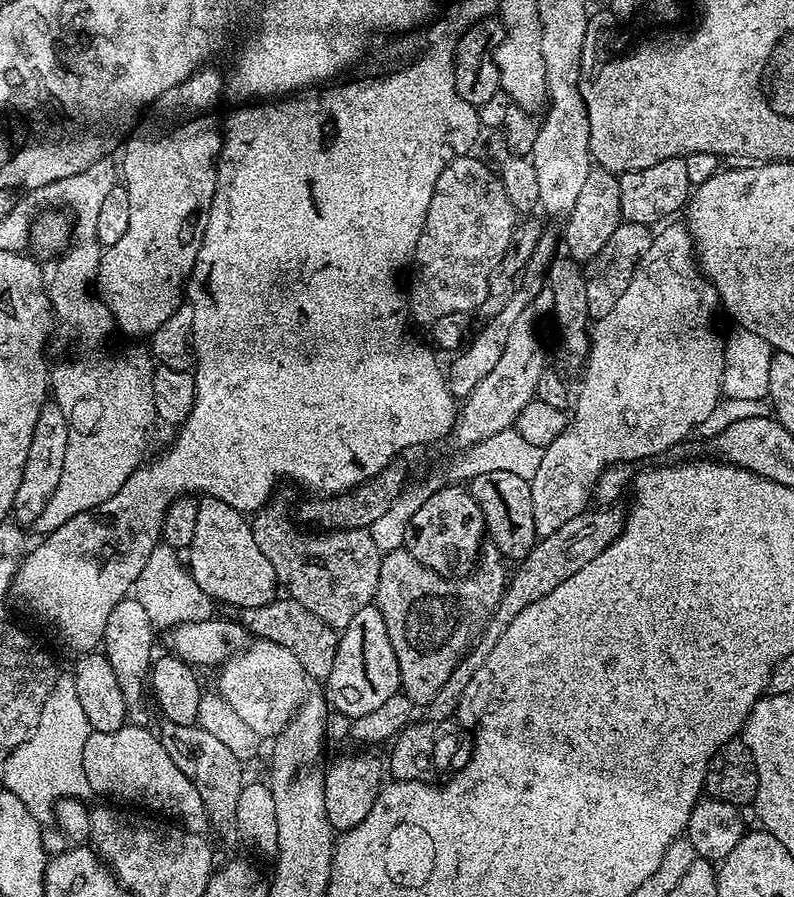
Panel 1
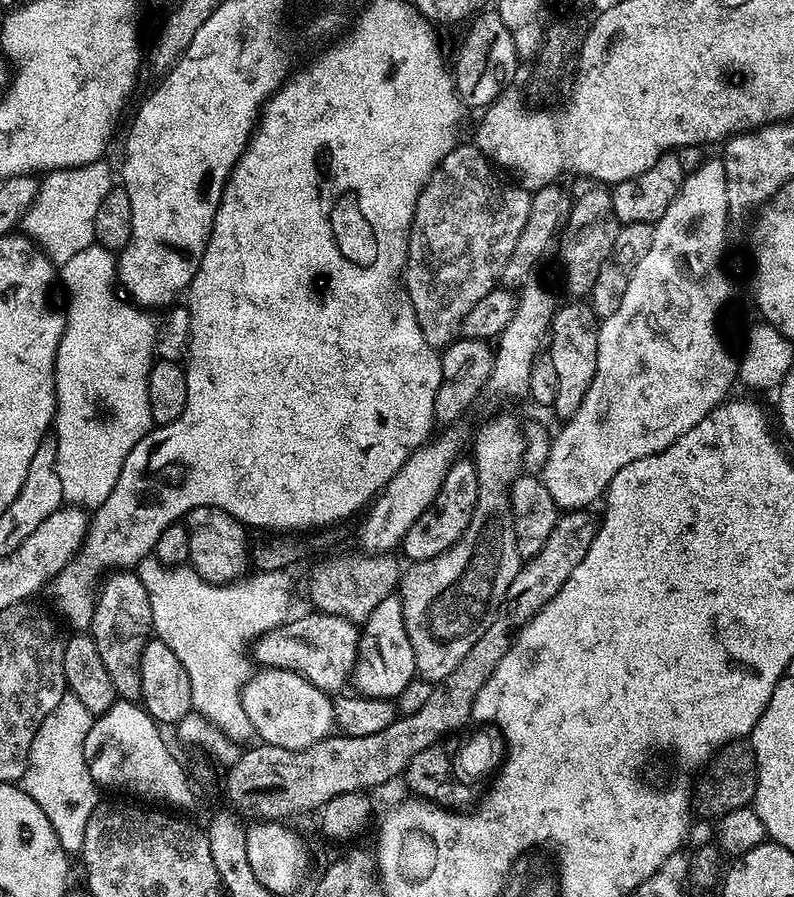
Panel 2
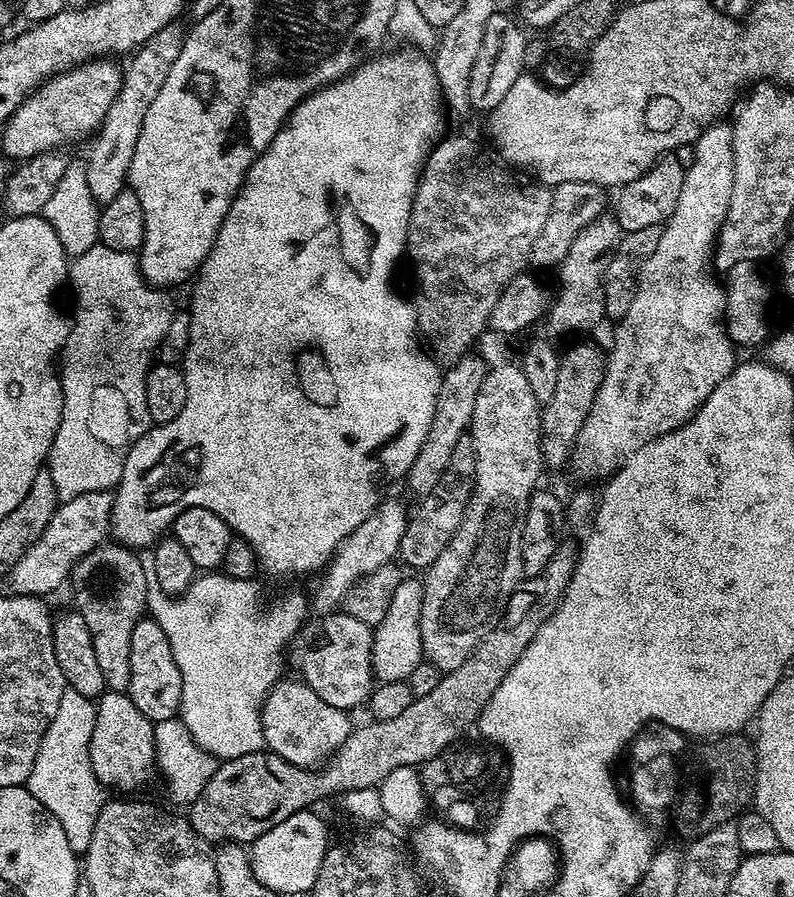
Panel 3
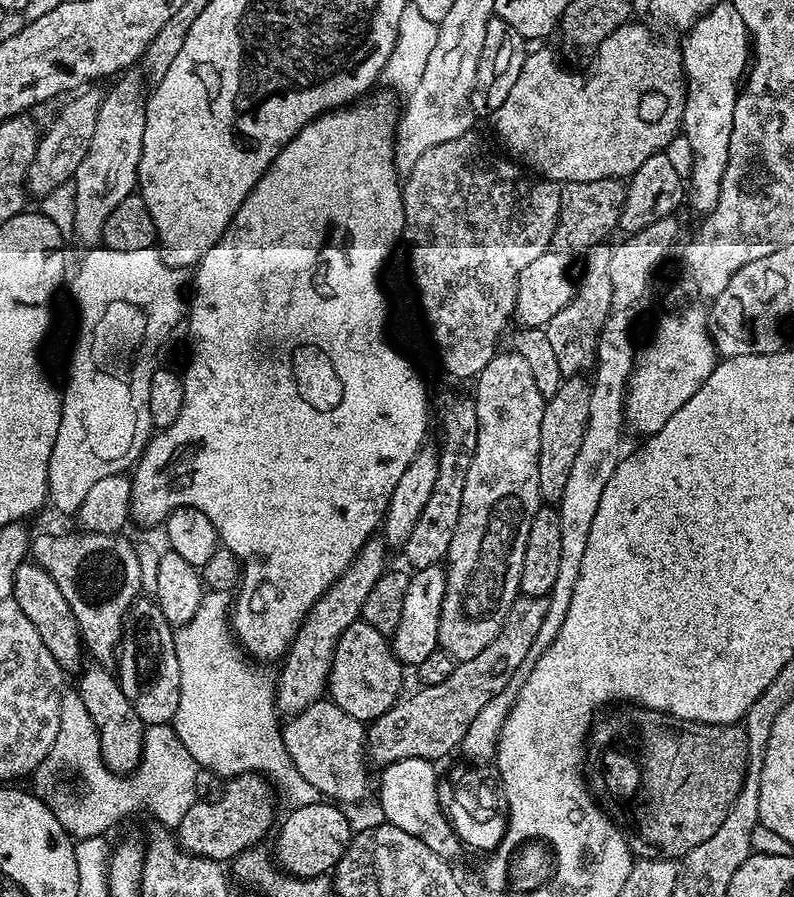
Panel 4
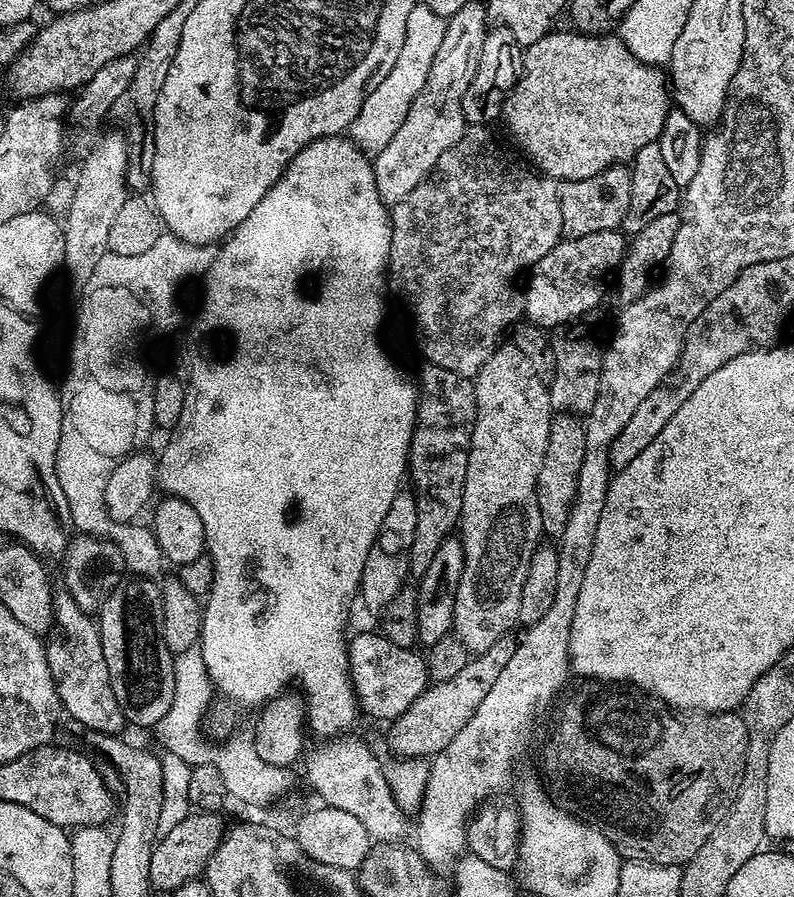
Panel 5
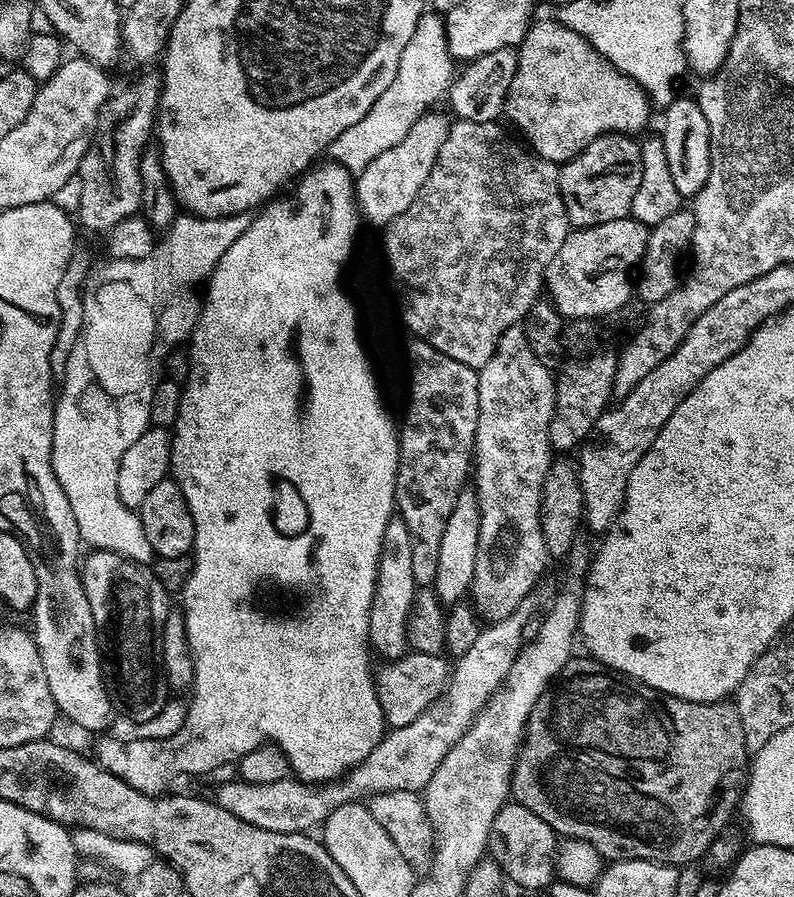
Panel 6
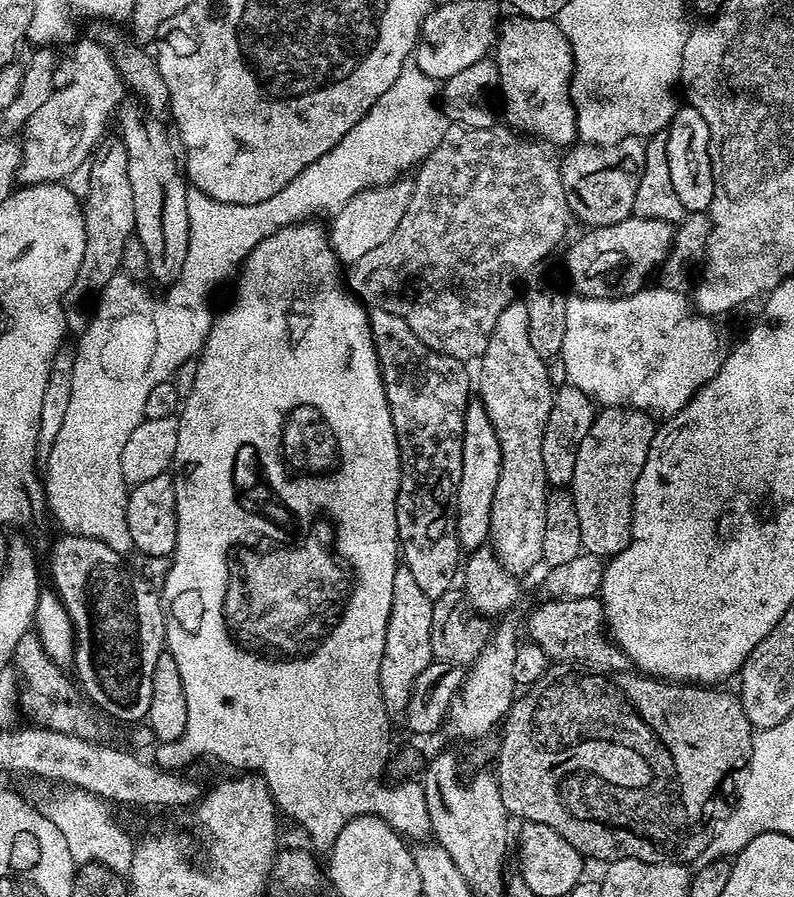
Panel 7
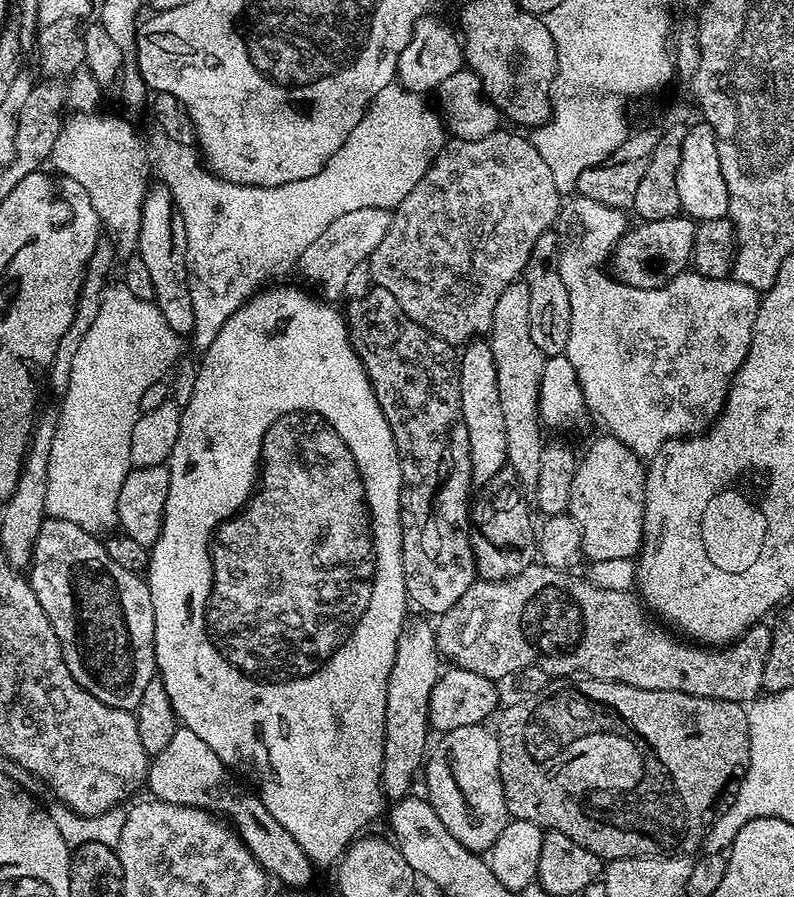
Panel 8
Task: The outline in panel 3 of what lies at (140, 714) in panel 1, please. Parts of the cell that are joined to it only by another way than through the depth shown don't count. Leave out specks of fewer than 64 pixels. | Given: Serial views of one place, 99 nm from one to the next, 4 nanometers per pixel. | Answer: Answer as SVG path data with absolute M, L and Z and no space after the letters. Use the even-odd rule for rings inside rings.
M106 542L84 555L72 569L70 586L74 588L75 607L90 630L92 645L97 655L98 666L102 669L105 687L109 691L127 691L130 682L130 638L134 627L145 617L148 602L147 569L142 566L139 556L127 545Z

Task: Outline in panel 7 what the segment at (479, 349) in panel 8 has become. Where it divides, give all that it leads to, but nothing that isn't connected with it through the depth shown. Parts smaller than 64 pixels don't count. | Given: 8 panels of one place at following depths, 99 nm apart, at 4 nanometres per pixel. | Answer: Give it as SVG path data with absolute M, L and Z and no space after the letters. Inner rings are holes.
M480 402L469 403L464 415L462 434L462 478L458 478L456 491L456 541L465 553L483 548L490 540L490 510L494 506L494 490L498 488L498 474L502 452L498 436L484 406Z

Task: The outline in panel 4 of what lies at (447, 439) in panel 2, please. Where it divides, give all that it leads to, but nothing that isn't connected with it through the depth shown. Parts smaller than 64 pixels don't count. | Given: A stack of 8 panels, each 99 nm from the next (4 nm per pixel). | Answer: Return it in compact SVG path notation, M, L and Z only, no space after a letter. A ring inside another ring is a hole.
M368 539L359 554L352 559L352 565L314 602L283 657L285 660L280 668L280 680L278 676L275 681L277 713L295 714L325 695L328 669L332 667L332 651L336 648L336 641L351 624L361 619L370 590L374 590L378 578L386 571L384 548L386 544L383 539Z

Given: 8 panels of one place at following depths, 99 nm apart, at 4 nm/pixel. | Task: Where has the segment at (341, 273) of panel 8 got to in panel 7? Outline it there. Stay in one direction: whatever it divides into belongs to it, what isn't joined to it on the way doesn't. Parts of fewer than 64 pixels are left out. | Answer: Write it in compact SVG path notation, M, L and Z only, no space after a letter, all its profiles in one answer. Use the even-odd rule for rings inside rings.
M401 178L392 184L367 188L354 194L354 198L346 202L346 206L334 213L331 217L332 228L327 229L327 234L329 242L332 243L332 251L336 253L336 259L341 265L356 265L362 254L370 254L370 250L382 246L382 242L386 242L390 234L394 234L398 222L402 222L402 214L406 214L406 206L410 206L412 186L411 179Z

